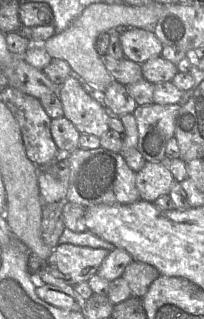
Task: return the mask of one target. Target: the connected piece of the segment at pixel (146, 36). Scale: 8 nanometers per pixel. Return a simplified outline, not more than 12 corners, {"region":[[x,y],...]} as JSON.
{"region":[[119,30],[124,56],[143,64],[161,56],[152,30]]}

